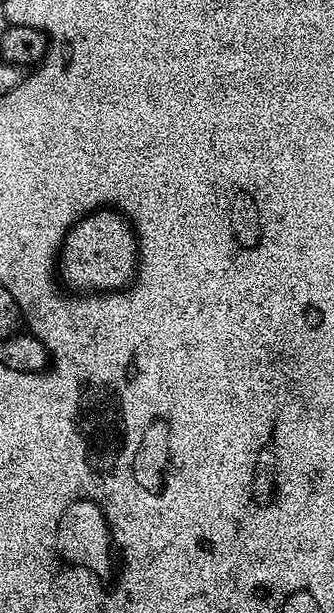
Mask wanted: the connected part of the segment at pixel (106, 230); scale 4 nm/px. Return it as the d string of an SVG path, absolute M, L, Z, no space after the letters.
M104 207L80 217L67 231L57 253L57 273L62 284L76 294L113 293L131 284L138 259L139 242L130 221L122 213Z

